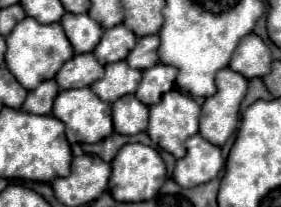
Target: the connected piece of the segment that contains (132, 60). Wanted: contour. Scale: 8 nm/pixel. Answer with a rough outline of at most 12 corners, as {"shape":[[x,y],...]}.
{"shape":[[145,35],[127,55],[133,69],[159,63],[159,35]]}

